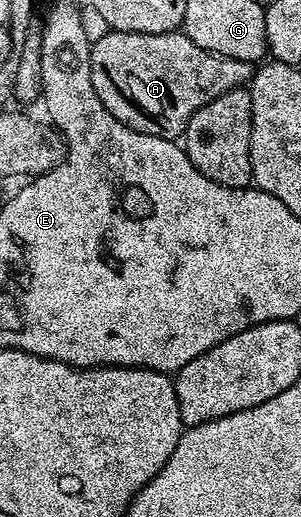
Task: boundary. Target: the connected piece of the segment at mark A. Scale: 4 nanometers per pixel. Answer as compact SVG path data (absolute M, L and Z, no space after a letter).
M184 31L163 34L114 32L92 41L91 82L99 102L131 130L177 140L190 118L219 94L244 88L252 81L254 65L195 46Z

